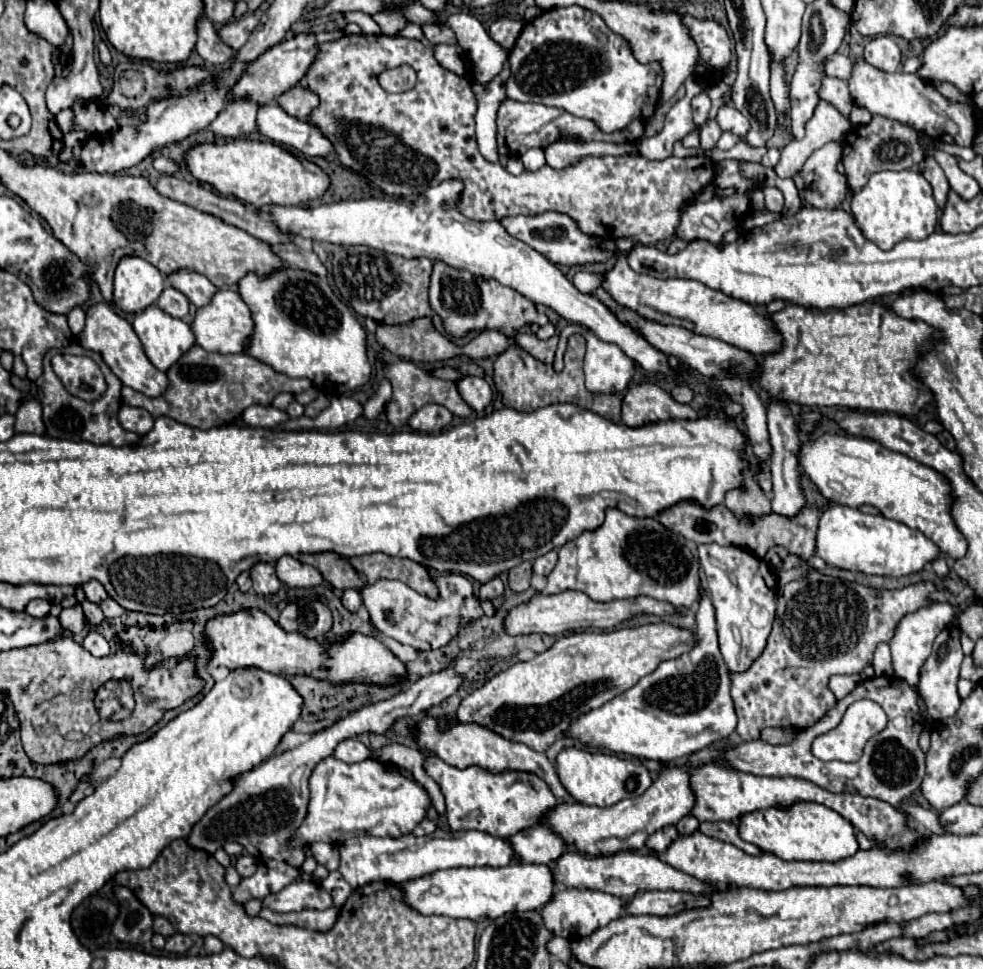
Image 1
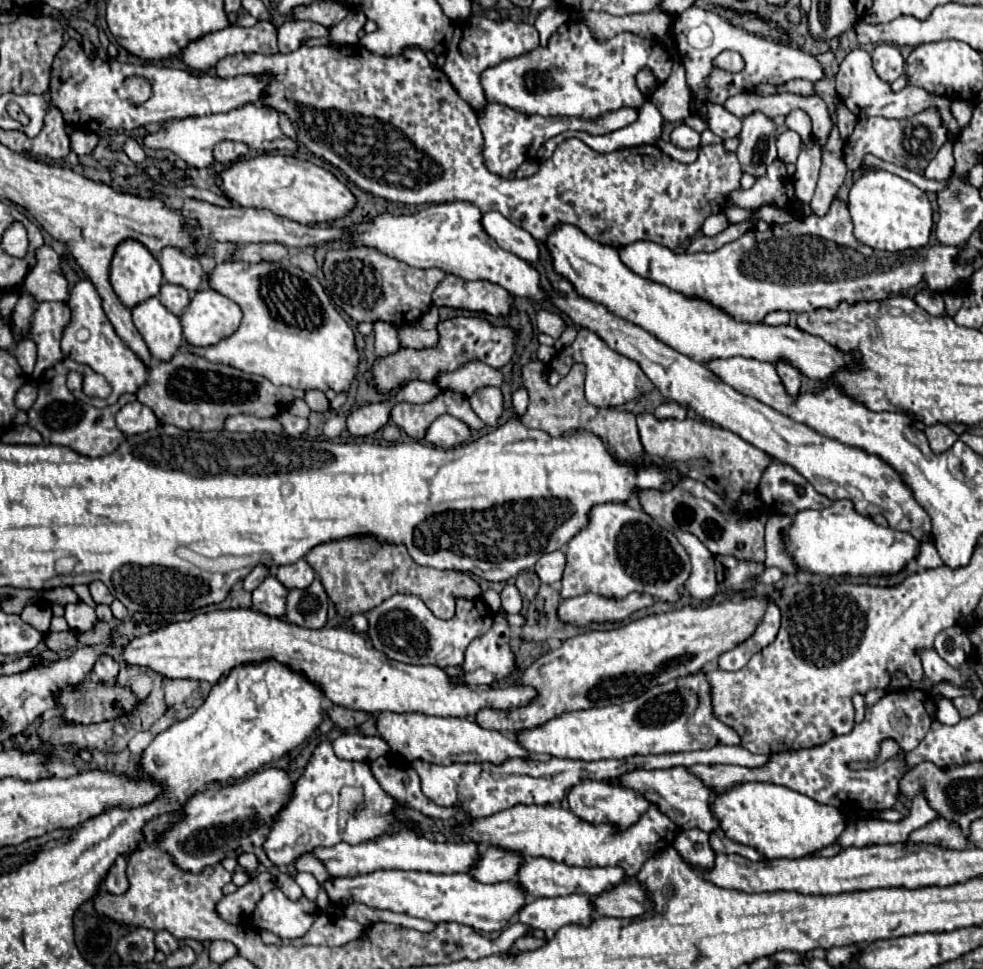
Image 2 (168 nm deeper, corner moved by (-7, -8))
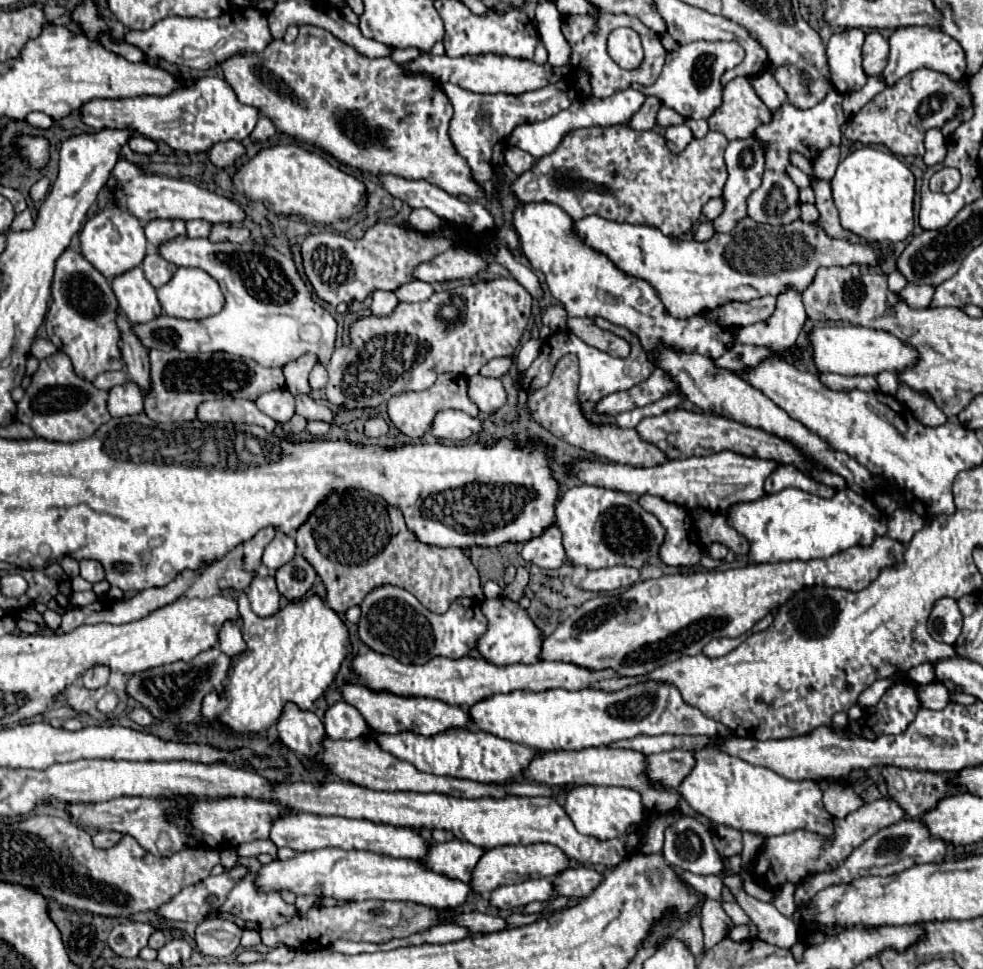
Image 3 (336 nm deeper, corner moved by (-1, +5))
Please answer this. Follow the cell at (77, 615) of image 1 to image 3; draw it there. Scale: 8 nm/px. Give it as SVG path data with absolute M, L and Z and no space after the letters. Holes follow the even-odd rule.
M73 592L73 596L71 596L73 606L87 606L87 604L91 604L95 600L97 600L95 592Z

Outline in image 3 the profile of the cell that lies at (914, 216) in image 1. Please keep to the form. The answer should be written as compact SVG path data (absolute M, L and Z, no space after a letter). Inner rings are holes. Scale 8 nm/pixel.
M863 146L839 162L831 178L833 200L839 210L841 226L869 242L901 242L913 232L915 176L893 154Z

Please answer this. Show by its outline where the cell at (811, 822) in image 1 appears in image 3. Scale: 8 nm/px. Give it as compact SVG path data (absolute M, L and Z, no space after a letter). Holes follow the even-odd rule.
M719 746L693 750L695 770L675 788L675 792L697 812L715 824L725 824L741 832L757 832L765 838L789 834L799 828L831 838L833 818L823 808L817 782L787 780L763 766L751 766L741 758L723 754Z

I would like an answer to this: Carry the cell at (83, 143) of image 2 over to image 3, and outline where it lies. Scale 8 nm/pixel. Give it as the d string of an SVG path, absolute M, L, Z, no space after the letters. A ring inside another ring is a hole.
M31 112L25 120L27 120L31 126L37 126L37 128L49 128L49 126L55 124L47 114L41 114L41 112Z

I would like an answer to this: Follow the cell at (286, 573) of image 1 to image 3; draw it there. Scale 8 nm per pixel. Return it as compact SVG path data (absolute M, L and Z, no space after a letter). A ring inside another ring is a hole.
M279 532L279 534L267 544L267 550L263 552L261 562L263 562L267 568L277 570L279 566L287 564L293 556L295 556L295 538L291 538L289 534Z

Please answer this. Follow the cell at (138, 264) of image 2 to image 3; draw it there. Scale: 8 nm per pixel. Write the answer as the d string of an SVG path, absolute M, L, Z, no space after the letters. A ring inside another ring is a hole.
M101 208L97 214L87 218L79 230L79 246L87 262L91 262L105 278L115 278L143 262L147 238L141 222L131 212L125 212L123 208Z

